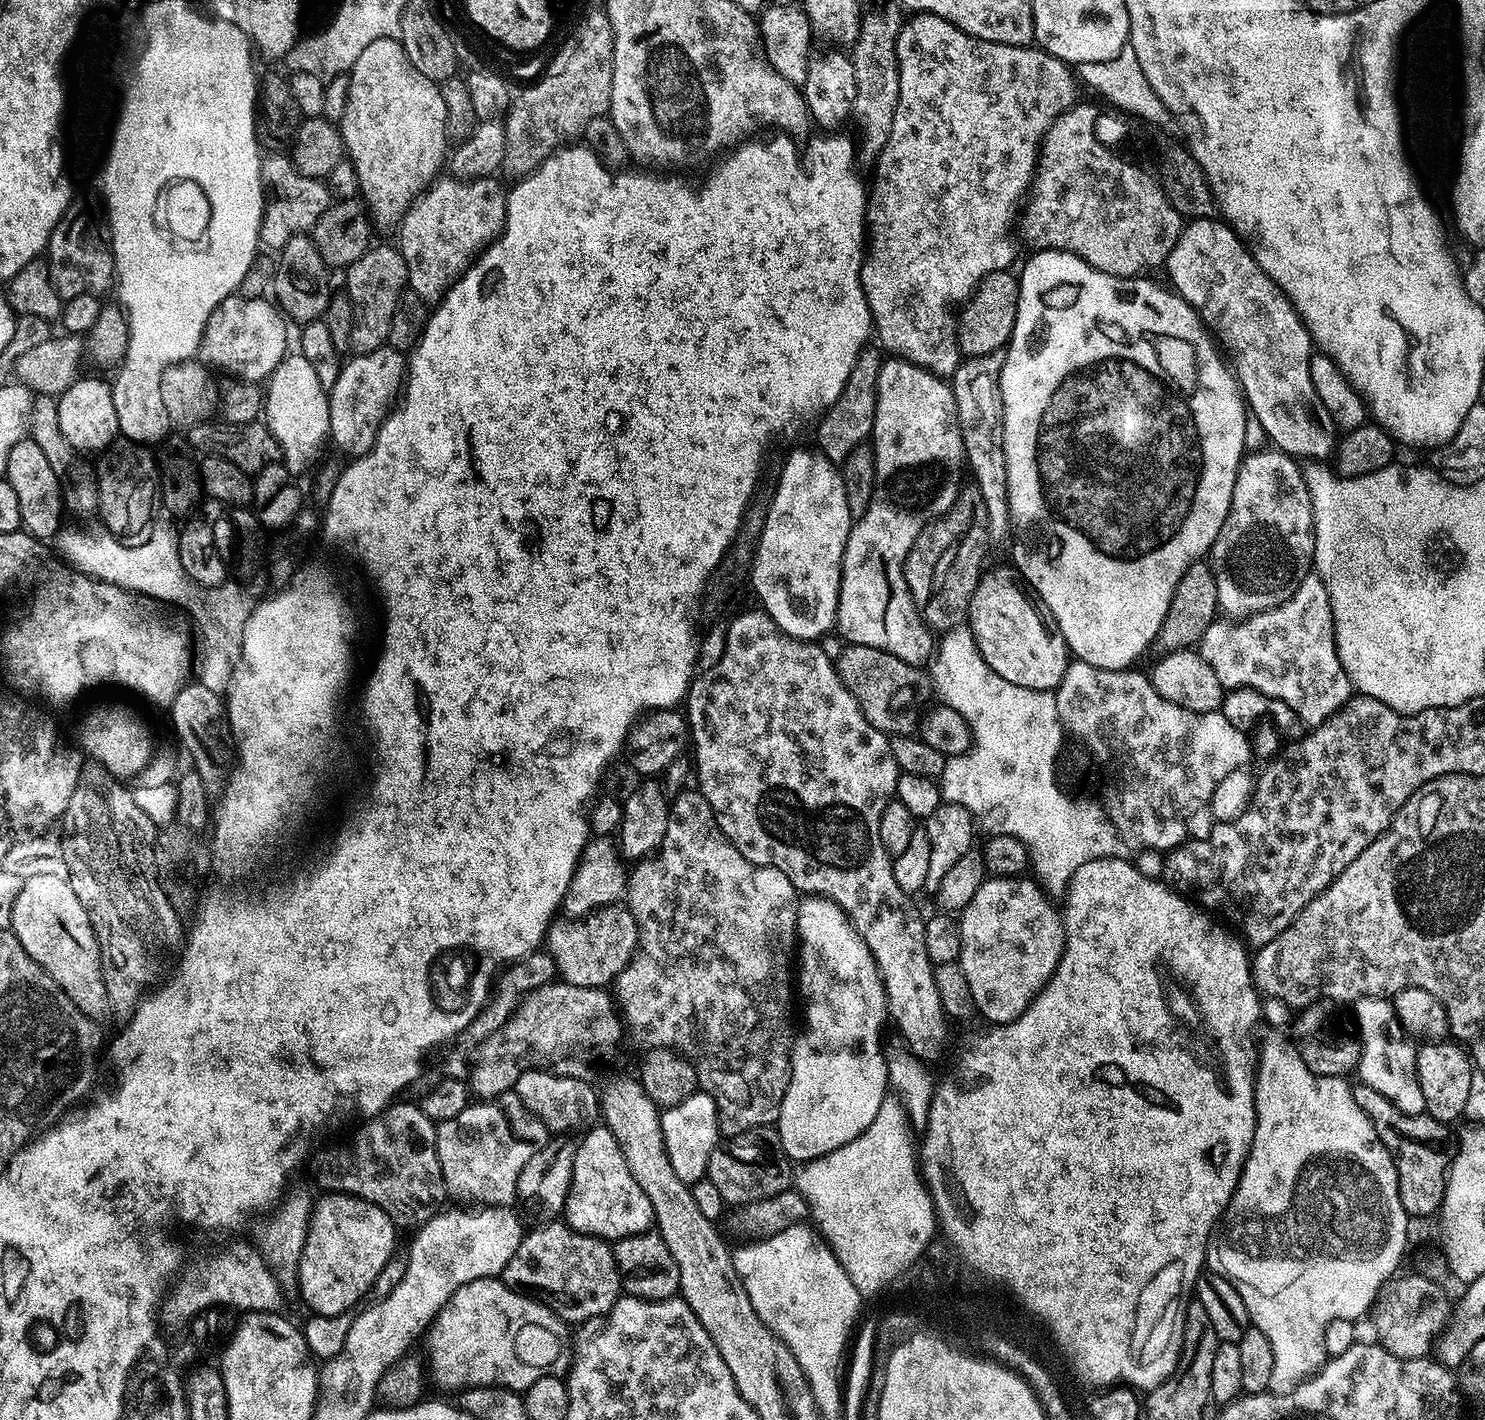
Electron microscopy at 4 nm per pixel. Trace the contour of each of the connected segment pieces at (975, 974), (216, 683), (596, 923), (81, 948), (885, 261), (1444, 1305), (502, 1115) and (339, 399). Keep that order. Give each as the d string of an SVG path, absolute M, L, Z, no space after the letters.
M1001 876L985 879L983 886L978 890L978 894L974 894L974 898L970 898L970 902L958 916L961 932L961 952L958 963L962 966L962 974L966 974L966 982L970 982L970 994L972 995L975 1011L980 1011L988 1019L987 1023L989 1025L1008 1024L1011 1020L1017 1020L1032 1005L1034 997L1047 986L1048 979L1054 974L1054 970L1064 953L1064 921L1057 905L1056 908L1052 905L1055 903L1049 899L1044 889L1040 887L1035 879L1024 879L1020 876Z
M156 524L150 528L147 529L148 540L141 544L124 545L119 539L112 538L112 560L88 560L88 564L75 564L74 567L77 572L102 580L105 584L128 588L131 592L140 592L143 596L151 596L153 600L183 609L190 617L194 629L191 667L195 679L209 690L227 693L232 672L240 659L242 630L250 618L254 600L248 597L246 589L239 588L233 582L225 582L219 588L197 587L194 590L178 554L177 529L172 529L168 524Z
M623 903L606 904L579 918L560 919L553 919L548 925L546 951L554 958L559 979L563 983L604 988L620 975L632 960L632 955L638 951L638 926Z
M42 874L23 881L13 902L10 931L16 935L18 942L22 942L26 954L30 954L30 958L34 958L34 962L38 962L38 966L42 966L42 970L54 978L56 985L63 990L64 996L76 1007L77 1012L89 1018L99 1018L104 1011L109 1011L104 972L100 969L100 944L82 902L78 902L78 894L74 894L63 875Z
M929 12L919 13L913 15L911 18L913 20L910 21L909 24L907 21L907 23L901 27L900 36L896 39L896 57L898 58L898 106L894 110L894 126L890 130L888 145L881 150L880 157L876 159L874 165L876 177L872 180L872 186L870 182L870 191L866 196L866 257L864 263L860 266L860 285L864 287L864 297L868 300L868 309L872 315L872 326L875 339L880 339L880 341L878 341L879 347L883 349L885 353L891 354L893 357L902 360L909 360L911 364L917 364L918 367L924 368L928 372L933 372L935 376L951 378L952 375L956 373L956 368L960 365L962 359L962 349L958 339L958 324L954 319L954 312L952 316L952 307L954 307L955 304L957 304L957 306L963 305L968 297L972 295L980 280L989 273L1008 270L1013 267L1011 264L1012 259L1016 256L1016 248L1012 245L1011 238L1008 237L1008 223L1012 220L1012 207L1015 206L1016 199L1018 199L1023 192L1025 195L1025 193L1029 191L1034 171L1038 163L1038 147L1045 132L1048 131L1049 126L1051 126L1060 115L1067 112L1068 109L1072 107L1074 101L1077 99L1077 81L1074 79L1073 69L1069 67L1069 65L1065 64L1063 60L1059 60L1056 56L1050 55L1049 52L1044 51L1044 49L1039 46L1023 48L1022 46L1010 46L1009 44L999 44L998 42L983 40L977 36L966 34L958 26L951 24L946 18L935 16Z
M1397 1274L1393 1276L1376 1295L1376 1302L1370 1309L1370 1321L1372 1320L1372 1328L1377 1336L1375 1339L1380 1347L1403 1360L1418 1360L1427 1357L1433 1347L1434 1339L1443 1331L1450 1315L1450 1300L1448 1304L1447 1298L1444 1297L1445 1289L1422 1274L1415 1275Z
M515 1091L503 1092L495 1102L469 1103L458 1118L436 1125L438 1166L442 1166L445 1193L460 1200L473 1200L476 1206L515 1205L522 1166L549 1142L548 1127L521 1102Z
M385 346L373 352L361 352L351 358L353 360L349 364L347 361L341 367L338 382L334 382L334 386L327 395L330 440L333 440L348 455L348 458L355 458L365 456L372 449L378 430L397 403L402 392L402 385L406 380L406 356L403 352L397 352L396 349Z

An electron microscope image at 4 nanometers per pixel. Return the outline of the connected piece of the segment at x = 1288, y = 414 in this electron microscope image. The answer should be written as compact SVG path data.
M1192 218L1187 221L1180 229L1180 237L1178 242L1174 242L1174 250L1170 250L1166 261L1166 269L1168 268L1168 276L1172 279L1171 287L1181 296L1190 307L1196 309L1197 316L1200 317L1205 329L1218 341L1219 347L1232 355L1230 359L1231 367L1234 369L1234 375L1239 383L1240 391L1246 401L1247 407L1250 409L1251 415L1257 420L1264 430L1264 435L1269 441L1272 440L1279 451L1289 454L1294 458L1300 456L1308 456L1309 461L1324 462L1333 455L1334 452L1334 436L1332 440L1332 432L1334 433L1334 425L1329 420L1326 410L1322 406L1322 402L1318 398L1318 394L1314 394L1314 382L1310 382L1310 362L1314 355L1314 345L1312 343L1312 335L1308 332L1300 315L1296 312L1295 306L1284 297L1284 291L1280 289L1276 283L1268 277L1262 270L1262 266L1258 266L1255 255L1248 251L1247 244L1236 235L1233 228L1229 228L1223 219L1215 218Z

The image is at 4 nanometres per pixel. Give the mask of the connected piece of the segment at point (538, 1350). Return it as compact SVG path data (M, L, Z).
M489 1278L487 1280L475 1280L466 1286L462 1286L440 1307L440 1313L432 1319L431 1324L426 1329L426 1337L428 1336L428 1368L426 1364L426 1372L432 1380L440 1388L445 1388L453 1394L459 1393L466 1388L481 1388L482 1386L494 1386L495 1388L510 1388L513 1392L523 1393L525 1388L529 1388L534 1382L538 1382L538 1378L543 1376L559 1376L563 1377L567 1373L572 1362L573 1345L570 1343L570 1328L565 1321L553 1314L545 1304L541 1304L539 1300L534 1300L530 1296L525 1296L523 1292L515 1292L513 1288L509 1288L500 1278Z

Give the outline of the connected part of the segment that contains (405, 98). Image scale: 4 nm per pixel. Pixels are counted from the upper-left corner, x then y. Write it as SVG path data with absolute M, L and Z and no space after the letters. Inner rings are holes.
M378 38L378 42L370 42L370 46L358 54L358 60L354 62L347 77L346 108L338 121L343 151L347 163L352 165L356 187L366 205L371 223L381 224L384 228L392 224L393 227L403 220L413 200L437 179L436 171L443 164L445 167L446 153L449 151L450 119L446 102L440 93L441 85L426 78L426 74L418 74L418 70L414 70L410 58L406 58L406 50L396 38Z

